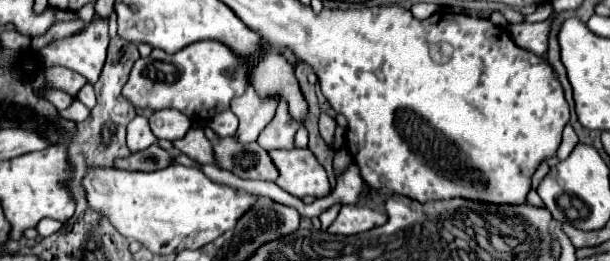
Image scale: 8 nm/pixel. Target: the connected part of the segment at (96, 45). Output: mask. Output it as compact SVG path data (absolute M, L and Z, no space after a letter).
M101 19L87 25L81 33L73 37L59 39L47 45L45 49L37 51L37 57L39 61L43 59L45 67L53 65L67 67L83 75L87 83L95 85L107 57L107 45L109 45L107 19Z

